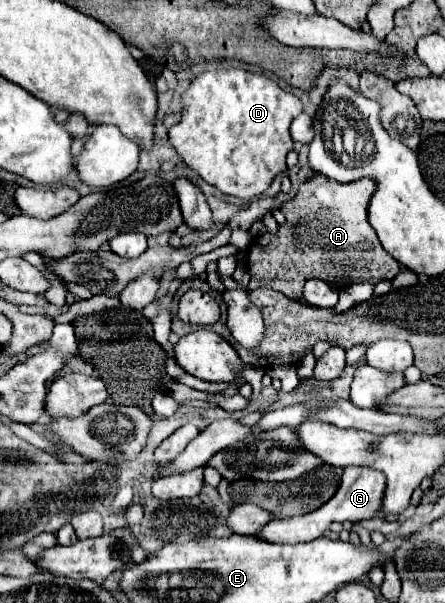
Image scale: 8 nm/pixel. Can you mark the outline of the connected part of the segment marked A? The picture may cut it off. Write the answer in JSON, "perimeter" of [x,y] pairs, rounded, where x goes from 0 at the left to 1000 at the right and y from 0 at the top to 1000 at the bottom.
{"perimeter":[[[715,289],[688,299],[665,325],[638,332],[629,342],[643,368],[616,388],[584,388],[562,408],[557,478],[611,478],[656,498],[683,501],[679,474],[697,461],[728,464],[755,481],[818,464],[845,471],[863,461],[885,461],[899,451],[899,438],[858,411],[822,358],[822,338],[836,322],[836,299],[751,305],[751,299]]]}

